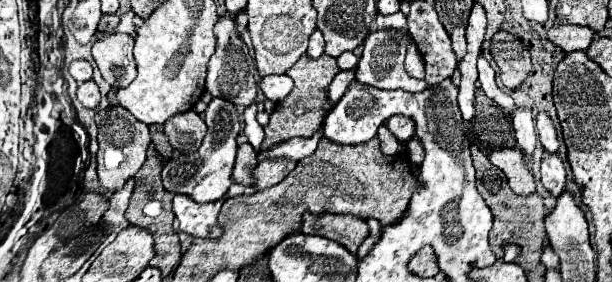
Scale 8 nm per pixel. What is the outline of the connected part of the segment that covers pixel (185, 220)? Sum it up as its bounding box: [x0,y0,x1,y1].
[173,195,223,237]

